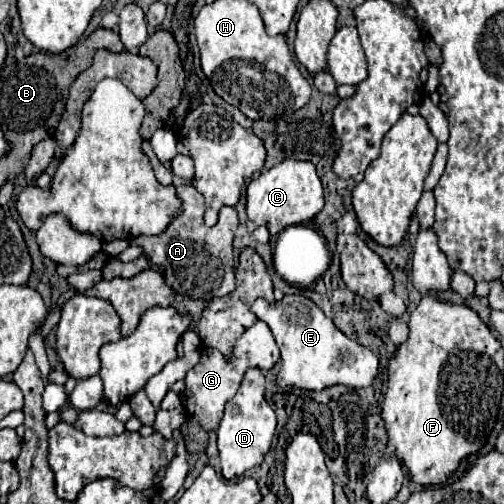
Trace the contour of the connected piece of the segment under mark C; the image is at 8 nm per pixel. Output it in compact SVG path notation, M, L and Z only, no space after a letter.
M285 159L277 167L255 177L247 187L247 217L255 225L265 225L275 237L285 227L311 221L323 209L323 185L313 163Z

